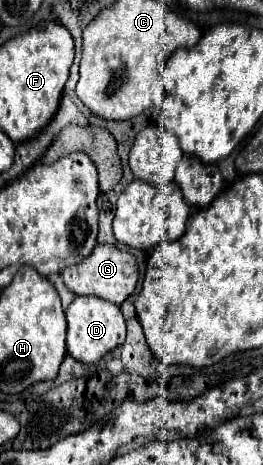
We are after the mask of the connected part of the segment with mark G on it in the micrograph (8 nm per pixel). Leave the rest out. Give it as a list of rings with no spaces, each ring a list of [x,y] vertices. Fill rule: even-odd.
[[[98,245],[82,265],[68,267],[62,273],[64,285],[74,293],[74,295],[94,295],[100,299],[106,299],[114,305],[120,305],[124,299],[128,299],[136,287],[138,281],[138,267],[136,259],[128,251],[120,251],[114,245]]]

